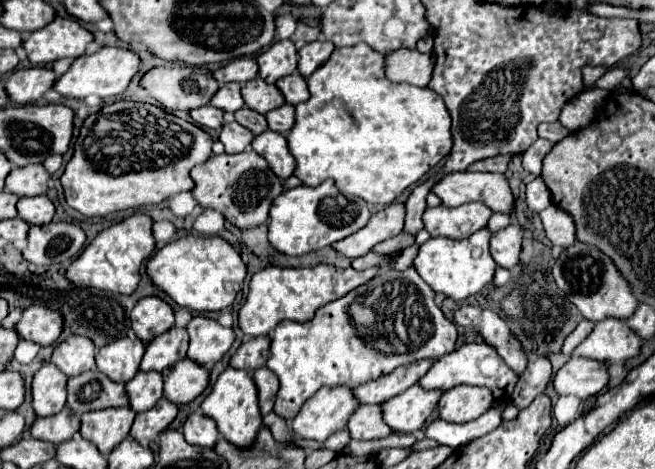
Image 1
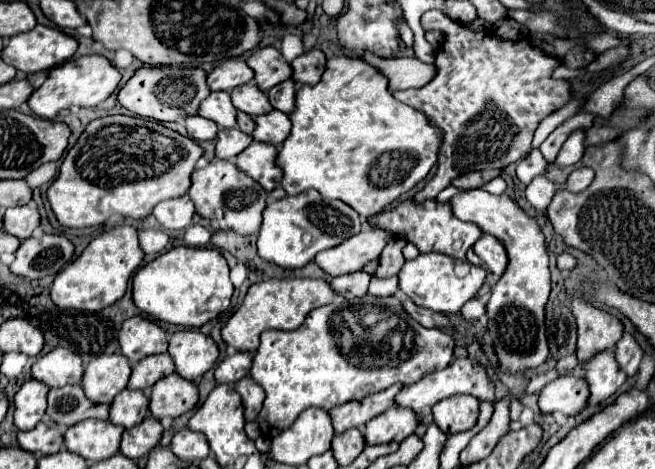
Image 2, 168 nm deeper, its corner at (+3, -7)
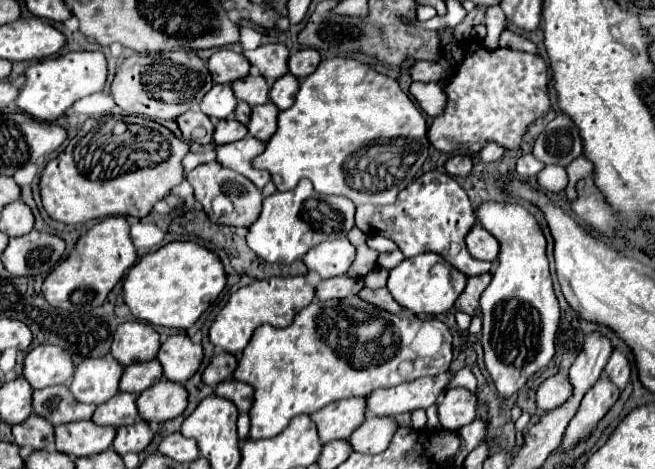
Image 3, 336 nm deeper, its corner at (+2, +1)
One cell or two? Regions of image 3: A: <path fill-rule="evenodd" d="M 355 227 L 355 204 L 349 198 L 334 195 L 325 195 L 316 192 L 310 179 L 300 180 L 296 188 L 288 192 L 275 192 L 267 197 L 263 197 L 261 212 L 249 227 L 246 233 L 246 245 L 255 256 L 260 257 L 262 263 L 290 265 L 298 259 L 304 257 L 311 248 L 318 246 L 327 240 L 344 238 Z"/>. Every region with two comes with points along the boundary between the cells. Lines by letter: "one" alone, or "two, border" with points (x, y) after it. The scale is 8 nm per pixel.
A: one

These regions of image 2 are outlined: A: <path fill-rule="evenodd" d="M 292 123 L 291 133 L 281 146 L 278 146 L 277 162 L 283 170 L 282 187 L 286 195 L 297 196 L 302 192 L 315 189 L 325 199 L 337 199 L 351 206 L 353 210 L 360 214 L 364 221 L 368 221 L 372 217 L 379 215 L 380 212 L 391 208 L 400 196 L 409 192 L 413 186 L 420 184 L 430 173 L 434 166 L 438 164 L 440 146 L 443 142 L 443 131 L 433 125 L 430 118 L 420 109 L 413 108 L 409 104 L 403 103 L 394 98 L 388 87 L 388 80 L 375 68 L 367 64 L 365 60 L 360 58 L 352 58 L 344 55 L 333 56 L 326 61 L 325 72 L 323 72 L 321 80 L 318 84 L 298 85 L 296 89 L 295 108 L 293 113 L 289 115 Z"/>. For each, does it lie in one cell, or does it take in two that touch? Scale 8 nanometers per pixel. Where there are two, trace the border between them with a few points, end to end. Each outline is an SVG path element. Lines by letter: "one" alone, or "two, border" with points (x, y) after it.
A: one

